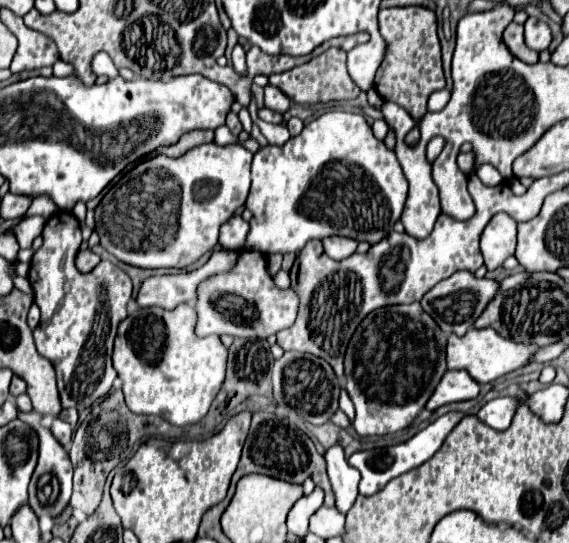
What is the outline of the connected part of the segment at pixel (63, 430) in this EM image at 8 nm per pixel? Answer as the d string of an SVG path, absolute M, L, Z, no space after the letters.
M56 418L56 420L54 420L54 424L52 424L52 432L54 432L54 436L58 438L58 442L66 446L66 444L72 440L74 428L72 428L68 422L64 422L64 420Z

